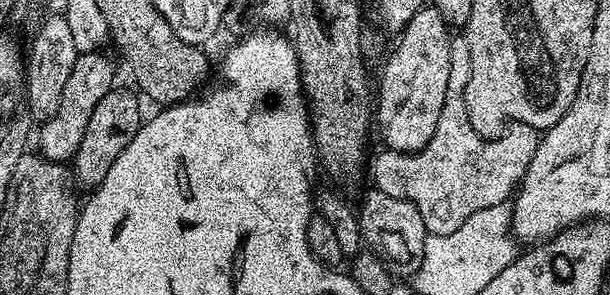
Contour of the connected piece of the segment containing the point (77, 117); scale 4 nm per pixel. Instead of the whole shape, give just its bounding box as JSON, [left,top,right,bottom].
[39,51,116,164]

